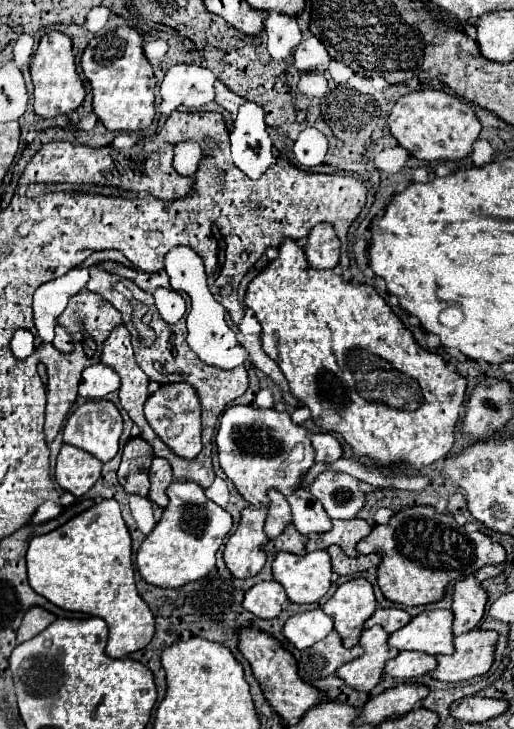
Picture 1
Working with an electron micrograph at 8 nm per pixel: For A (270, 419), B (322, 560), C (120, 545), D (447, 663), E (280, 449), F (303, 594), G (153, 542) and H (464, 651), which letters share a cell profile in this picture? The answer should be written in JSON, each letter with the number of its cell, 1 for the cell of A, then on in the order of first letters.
{"A":1,"B":2,"C":3,"D":4,"E":1,"F":2,"G":5,"H":4}

